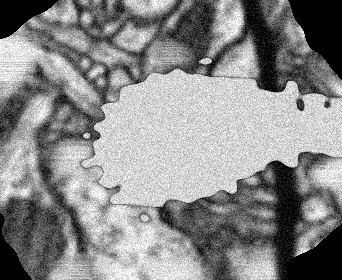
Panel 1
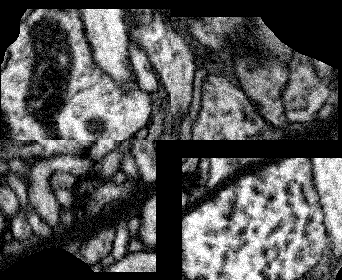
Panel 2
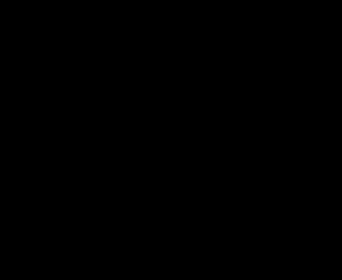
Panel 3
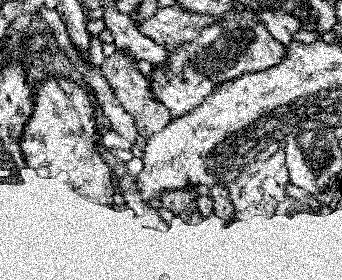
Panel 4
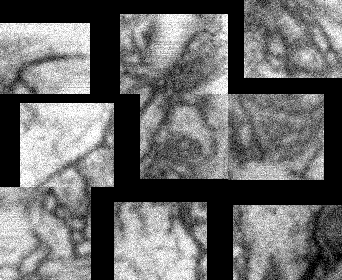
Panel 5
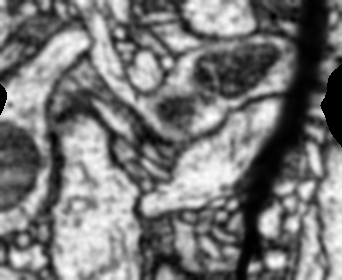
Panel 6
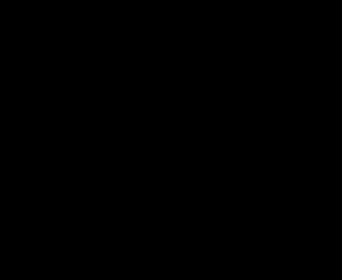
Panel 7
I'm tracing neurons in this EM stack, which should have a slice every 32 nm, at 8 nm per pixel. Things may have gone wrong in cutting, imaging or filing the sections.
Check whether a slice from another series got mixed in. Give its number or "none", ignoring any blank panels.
2

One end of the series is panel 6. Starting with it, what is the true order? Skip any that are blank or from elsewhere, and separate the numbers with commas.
6, 1, 4, 5

